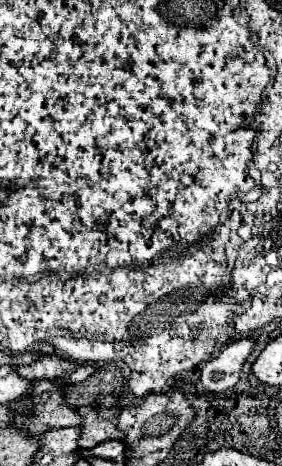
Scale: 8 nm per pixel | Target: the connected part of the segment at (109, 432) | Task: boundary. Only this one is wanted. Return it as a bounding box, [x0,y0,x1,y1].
[77,407,123,449]

